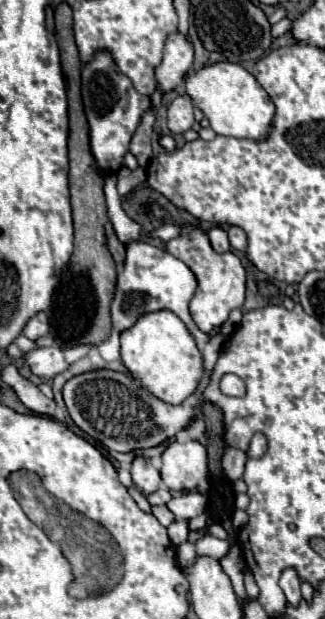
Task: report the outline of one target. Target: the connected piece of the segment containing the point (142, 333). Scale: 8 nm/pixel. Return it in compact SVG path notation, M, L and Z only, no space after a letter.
M171 310L143 314L131 328L121 332L121 362L133 376L139 376L147 390L169 404L181 404L191 396L203 378L203 354L183 320Z

